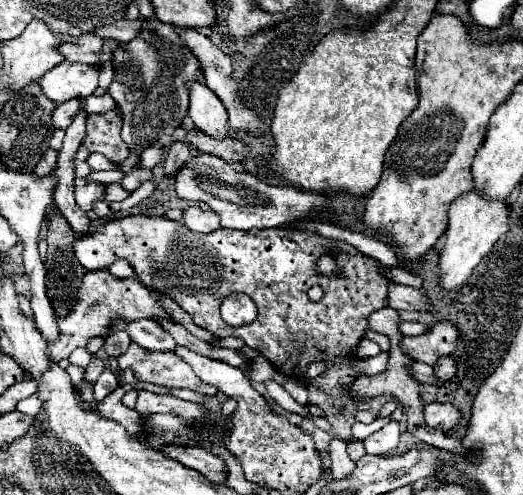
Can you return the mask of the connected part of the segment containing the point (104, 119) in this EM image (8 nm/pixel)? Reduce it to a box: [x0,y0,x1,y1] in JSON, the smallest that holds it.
[82,106,130,164]

